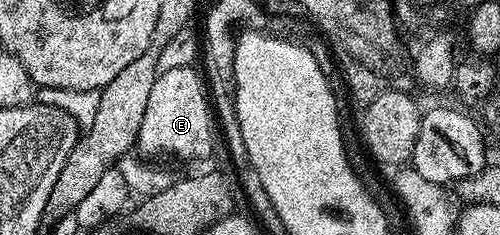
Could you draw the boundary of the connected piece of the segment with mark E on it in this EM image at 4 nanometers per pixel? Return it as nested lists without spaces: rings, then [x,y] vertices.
[[[196,67],[167,70],[158,75],[147,111],[143,113],[143,126],[135,145],[142,157],[178,156],[181,160],[201,160],[213,152],[215,112],[209,109],[209,96],[205,93],[205,80]]]

